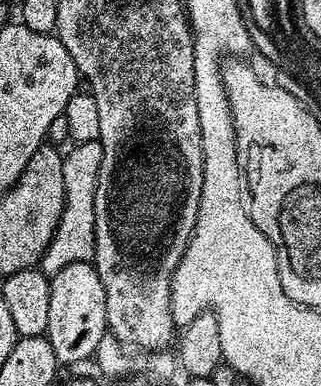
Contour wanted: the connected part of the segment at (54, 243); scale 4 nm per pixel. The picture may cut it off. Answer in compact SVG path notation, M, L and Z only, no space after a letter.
M82 142L73 144L72 150L64 153L62 163L62 180L66 185L64 210L60 216L58 227L54 231L54 239L50 239L50 247L46 247L39 268L51 275L70 263L92 261L96 252L96 224L94 223L94 191L98 183L98 171L102 167L102 143Z

